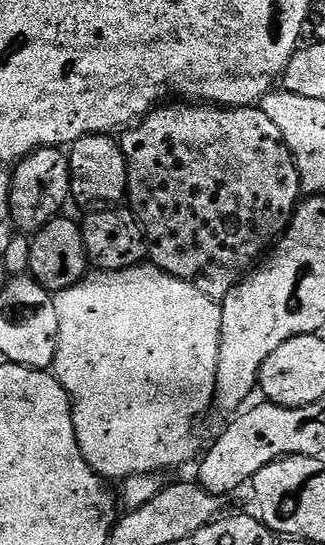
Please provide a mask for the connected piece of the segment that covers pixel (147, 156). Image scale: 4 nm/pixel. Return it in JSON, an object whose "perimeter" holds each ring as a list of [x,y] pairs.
{"perimeter":[[[175,100],[170,104],[156,106],[146,118],[142,119],[134,128],[128,129],[123,136],[121,145],[127,161],[127,193],[125,198],[126,201],[131,201],[129,209],[138,220],[140,228],[143,229],[150,261],[157,269],[164,270],[169,276],[193,284],[193,288],[205,292],[205,296],[222,300],[238,284],[240,278],[244,277],[256,265],[255,257],[263,249],[266,251],[291,225],[291,217],[295,215],[295,208],[301,201],[297,164],[293,160],[281,132],[277,129],[277,124],[273,124],[273,120],[269,120],[269,116],[265,116],[265,112],[258,105],[221,106],[218,104],[196,104],[190,100]]]}

